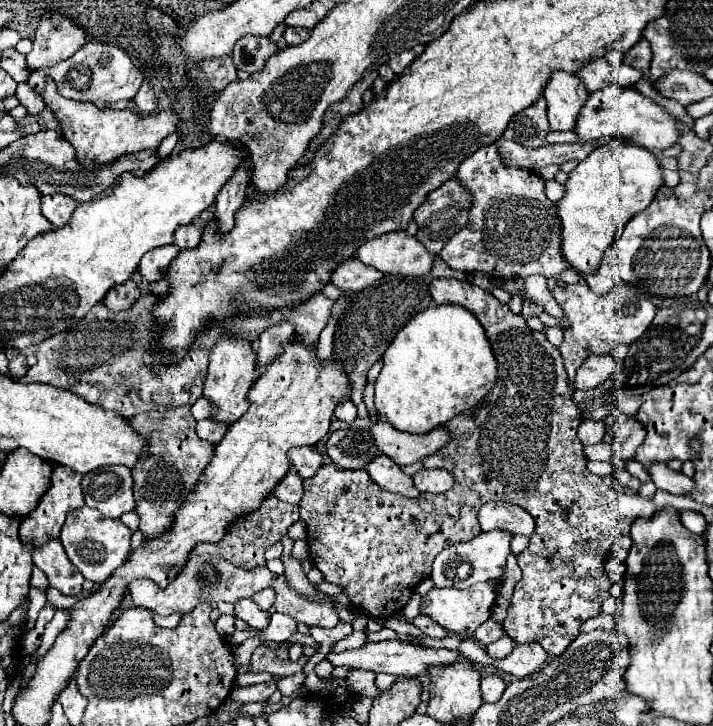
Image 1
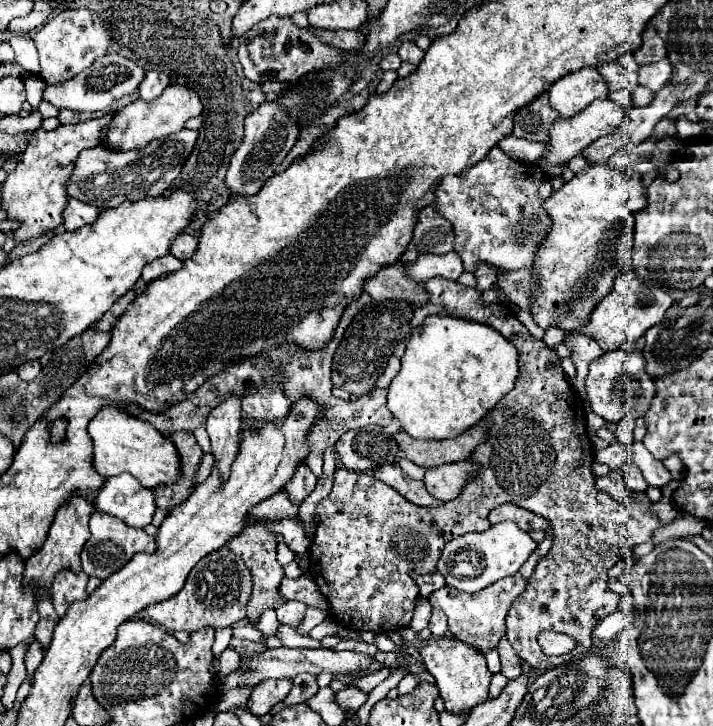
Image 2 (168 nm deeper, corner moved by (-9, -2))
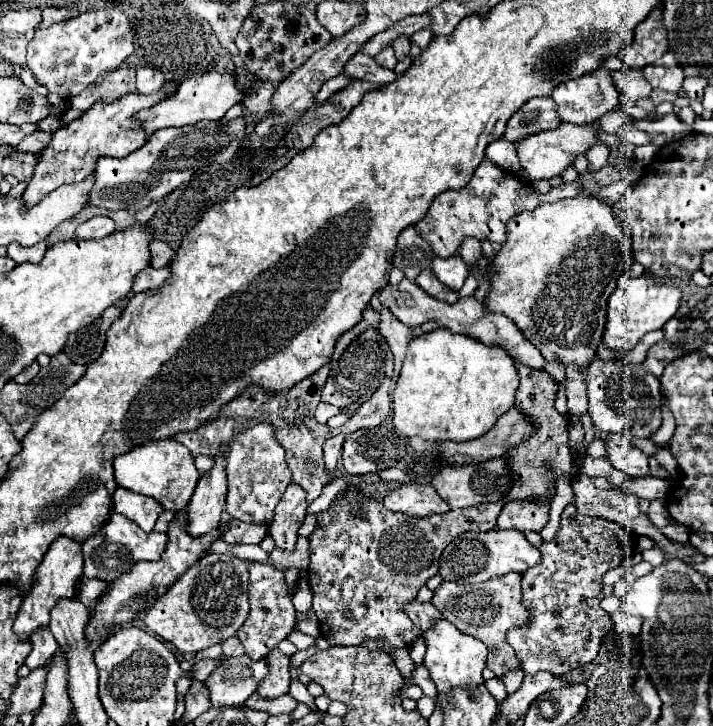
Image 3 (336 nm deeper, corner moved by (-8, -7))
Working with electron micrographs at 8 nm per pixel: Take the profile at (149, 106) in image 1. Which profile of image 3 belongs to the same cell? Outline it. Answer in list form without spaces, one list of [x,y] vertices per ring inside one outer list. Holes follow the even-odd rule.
[[[139,68],[137,70],[137,90],[141,94],[153,94],[165,84],[161,70],[155,68]]]

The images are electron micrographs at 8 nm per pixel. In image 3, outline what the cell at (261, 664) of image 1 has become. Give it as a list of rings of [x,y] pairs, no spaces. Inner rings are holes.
[[[237,636],[221,642],[221,646],[223,646],[223,654],[229,656],[229,658],[231,658],[231,656],[241,656],[241,654],[245,652],[245,648],[243,648],[243,644],[237,640]]]

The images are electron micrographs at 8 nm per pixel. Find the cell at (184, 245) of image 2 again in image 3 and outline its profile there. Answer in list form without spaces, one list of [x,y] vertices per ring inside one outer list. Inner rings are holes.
[[[155,240],[151,242],[151,266],[155,268],[163,268],[167,264],[171,264],[173,260],[173,248],[161,240]]]

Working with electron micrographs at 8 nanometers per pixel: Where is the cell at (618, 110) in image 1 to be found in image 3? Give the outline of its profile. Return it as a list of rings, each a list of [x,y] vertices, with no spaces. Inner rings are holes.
[[[561,122],[559,128],[555,130],[545,130],[539,132],[535,136],[529,136],[527,140],[517,142],[517,152],[519,152],[519,160],[521,166],[525,168],[525,172],[529,174],[531,180],[551,180],[555,176],[561,176],[561,172],[573,164],[573,160],[577,156],[585,156],[587,150],[599,144],[599,136],[597,136],[597,128],[593,124],[571,124],[571,122]]]

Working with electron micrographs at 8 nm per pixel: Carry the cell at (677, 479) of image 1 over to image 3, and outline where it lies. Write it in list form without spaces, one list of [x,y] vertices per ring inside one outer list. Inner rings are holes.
[[[619,434],[607,436],[607,458],[609,462],[629,476],[651,476],[649,456],[639,448],[627,444]]]

